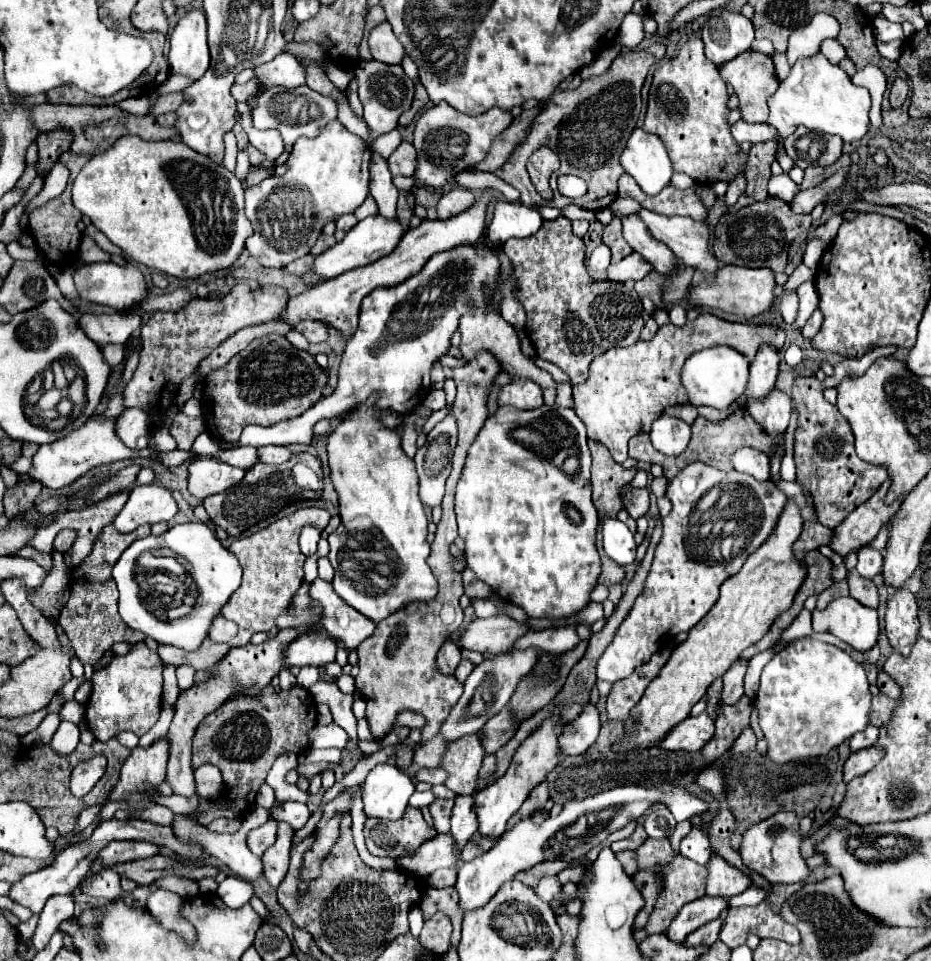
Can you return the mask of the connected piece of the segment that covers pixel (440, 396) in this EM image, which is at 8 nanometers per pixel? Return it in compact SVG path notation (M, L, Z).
M431 389L423 403L425 403L429 409L433 409L433 411L445 407L445 403L447 403L447 399L445 399L445 391L443 391L443 389Z

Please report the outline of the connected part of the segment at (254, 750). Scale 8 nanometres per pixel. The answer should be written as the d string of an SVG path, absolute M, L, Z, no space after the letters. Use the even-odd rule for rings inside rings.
M267 687L259 699L237 695L207 715L195 731L193 767L211 763L221 769L223 781L231 787L233 795L237 795L237 803L241 803L243 809L255 805L257 789L263 785L269 767L279 755L309 749L309 731L315 727L315 703L307 689L293 689L273 693L273 689Z

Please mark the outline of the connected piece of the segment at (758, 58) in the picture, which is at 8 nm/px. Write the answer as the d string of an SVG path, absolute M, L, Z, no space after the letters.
M745 51L739 57L727 61L725 65L719 65L719 73L721 73L723 81L731 83L731 87L739 95L739 109L741 109L743 119L747 123L765 123L767 115L769 115L767 97L773 95L775 89L779 87L779 79L775 75L775 67L773 67L771 57L757 53L757 51Z

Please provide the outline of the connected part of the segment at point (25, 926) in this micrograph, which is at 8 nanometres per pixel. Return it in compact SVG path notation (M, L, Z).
M33 915L29 921L19 924L17 928L24 940L32 938L33 933L35 933L38 920L39 915Z

